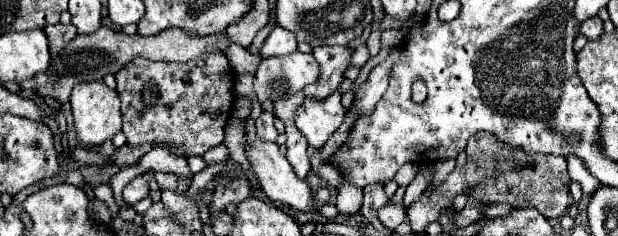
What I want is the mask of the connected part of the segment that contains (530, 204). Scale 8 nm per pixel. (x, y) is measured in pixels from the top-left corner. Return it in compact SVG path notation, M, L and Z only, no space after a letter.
M535 154L531 156L531 164L519 164L519 166L533 166L535 174L519 174L519 176L497 176L493 182L485 182L481 186L475 186L475 190L469 196L475 196L483 202L505 202L515 208L535 208L545 218L561 218L567 214L569 208L569 174L567 174L567 162L563 156L549 156L549 154Z

